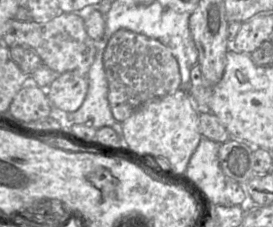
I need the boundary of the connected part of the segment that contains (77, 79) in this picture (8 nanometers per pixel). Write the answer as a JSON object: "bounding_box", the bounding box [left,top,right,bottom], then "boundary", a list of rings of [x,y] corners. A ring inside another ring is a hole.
{"bounding_box":[47,71,88,113],"boundary":[[[72,71],[58,74],[47,89],[47,96],[58,112],[72,113],[83,104],[88,91],[87,75]]]}

